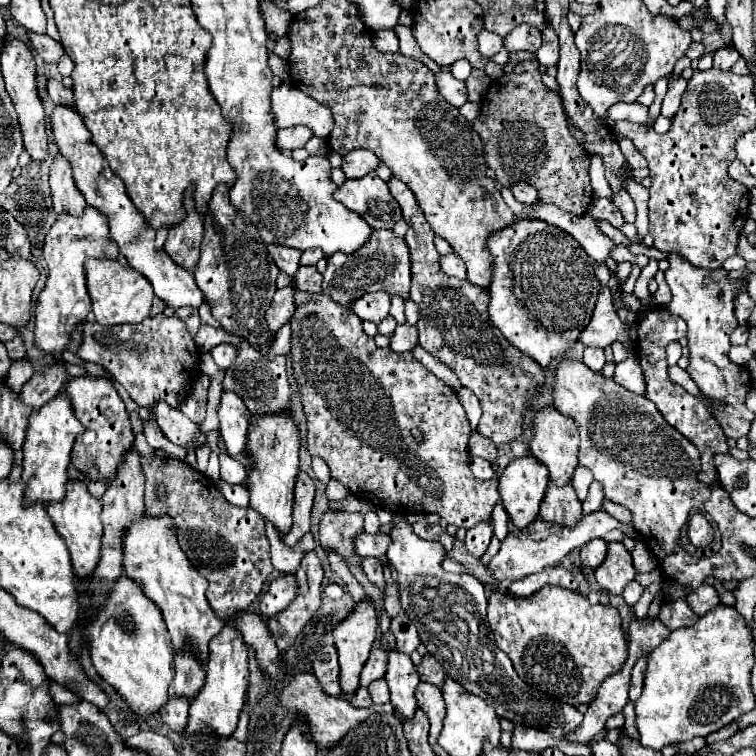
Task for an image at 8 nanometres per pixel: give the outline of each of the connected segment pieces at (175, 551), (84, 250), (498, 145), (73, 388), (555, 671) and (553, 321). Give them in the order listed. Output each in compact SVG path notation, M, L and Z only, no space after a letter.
M143 512L141 518L143 520L133 522L123 534L125 576L141 582L145 596L161 608L173 648L177 650L189 644L191 648L195 648L195 652L199 652L203 660L207 660L209 640L225 626L225 622L219 620L207 604L207 580L197 572L197 568L189 562L187 554L181 550L177 528L171 516L151 516L149 512Z
M85 206L81 216L71 216L69 212L63 212L57 218L57 222L51 226L45 238L43 256L49 268L49 278L35 306L35 344L47 354L59 354L65 350L65 344L69 342L69 332L77 328L77 324L83 322L91 312L85 260L117 260L119 250L115 248L115 244L111 244L111 240L107 240L107 218L97 208Z
M535 60L519 62L513 68L513 72L497 78L489 84L487 94L481 100L481 112L475 118L473 128L483 138L485 160L487 160L487 166L493 170L499 188L503 188L503 186L511 188L519 182L527 182L539 190L539 198L545 204L553 204L575 216L583 216L589 210L589 206L593 202L593 190L589 184L587 152L583 152L583 148L577 144L577 140L569 134L561 96L543 84L539 64Z
M75 376L67 384L67 392L73 402L77 420L85 426L85 432L73 444L71 464L89 480L103 480L109 484L111 476L115 476L119 456L123 456L123 448L135 440L125 404L117 394L113 380L107 376Z
M543 586L527 598L491 590L487 620L499 648L511 658L519 678L555 700L579 706L591 702L599 684L627 658L621 616L609 606L591 606L585 596L559 586Z
M515 220L491 232L487 250L493 256L489 320L515 348L531 356L537 364L547 366L589 324L601 286L595 278L591 258L567 232L543 220Z

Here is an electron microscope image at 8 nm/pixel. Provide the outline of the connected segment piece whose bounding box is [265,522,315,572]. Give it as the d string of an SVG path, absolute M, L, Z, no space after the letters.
M271 522L265 524L265 530L267 530L267 538L271 542L271 554L273 554L273 566L275 570L279 572L295 572L299 562L303 560L303 556L315 548L315 540L313 540L313 534L309 532L303 542L299 542L297 546L289 547L285 546L275 530L275 526Z

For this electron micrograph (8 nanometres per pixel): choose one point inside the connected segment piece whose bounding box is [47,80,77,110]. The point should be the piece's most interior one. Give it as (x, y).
(59, 94)

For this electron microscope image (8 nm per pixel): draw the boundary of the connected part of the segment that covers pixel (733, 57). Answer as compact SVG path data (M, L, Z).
M719 48L713 56L713 66L719 70L731 70L731 66L739 60L739 52L735 48Z

